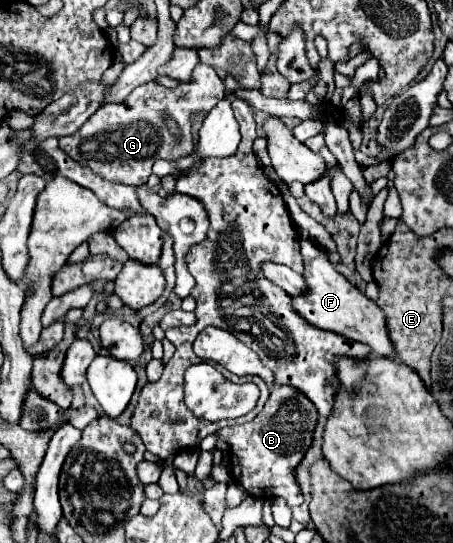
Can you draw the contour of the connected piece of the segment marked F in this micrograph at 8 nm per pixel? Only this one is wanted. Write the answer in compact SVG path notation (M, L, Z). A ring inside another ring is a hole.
M301 240L301 254L305 262L303 276L309 284L309 294L293 298L295 310L317 328L331 330L335 334L341 334L357 342L365 342L367 346L371 346L371 350L377 356L395 358L395 348L391 344L391 338L387 336L387 322L385 322L383 310L373 300L369 300L363 292L359 292L347 278L335 272L325 252L315 244L311 244L311 240Z

